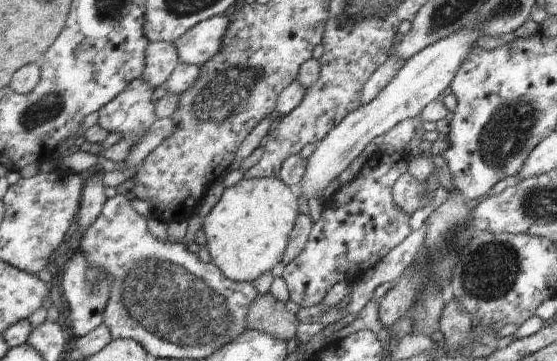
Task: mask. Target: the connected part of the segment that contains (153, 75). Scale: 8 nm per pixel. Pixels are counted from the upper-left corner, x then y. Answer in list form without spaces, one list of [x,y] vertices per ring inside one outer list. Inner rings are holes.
[[[151,42],[146,51],[146,71],[143,79],[154,89],[160,85],[164,87],[180,63],[180,55],[174,43]]]

